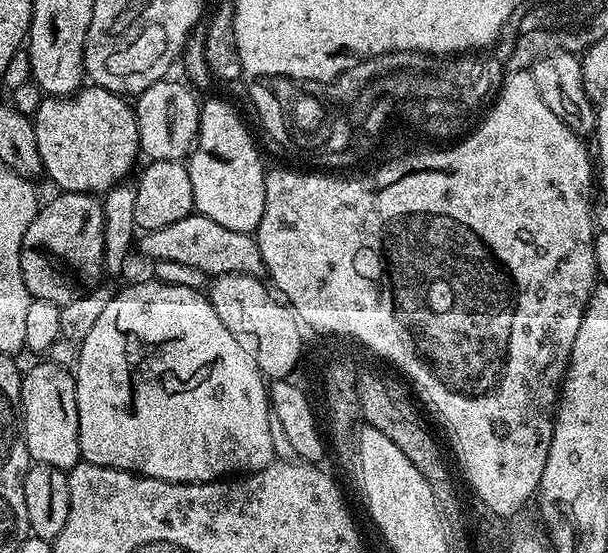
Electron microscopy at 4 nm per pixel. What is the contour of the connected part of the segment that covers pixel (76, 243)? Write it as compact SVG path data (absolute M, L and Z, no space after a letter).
M59 191L50 201L39 207L32 226L24 230L22 249L20 250L20 274L24 274L24 286L28 286L31 297L35 300L52 302L59 306L72 302L82 295L82 280L89 278L93 272L101 273L102 251L104 250L104 214L102 200L89 192Z

